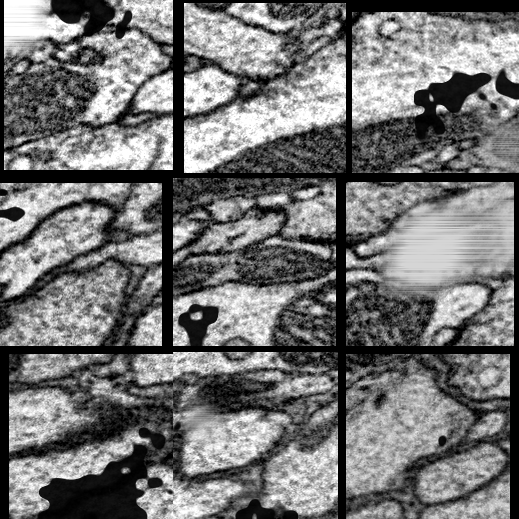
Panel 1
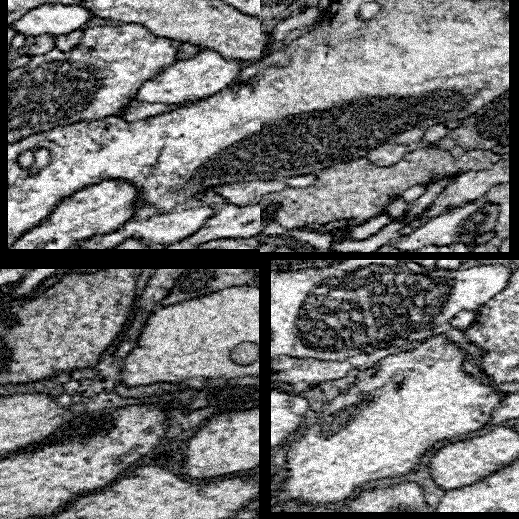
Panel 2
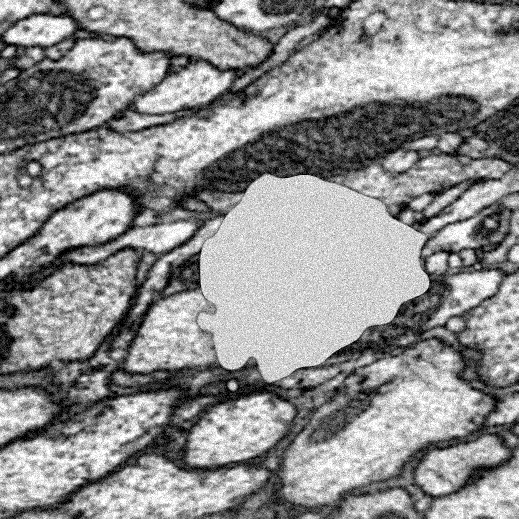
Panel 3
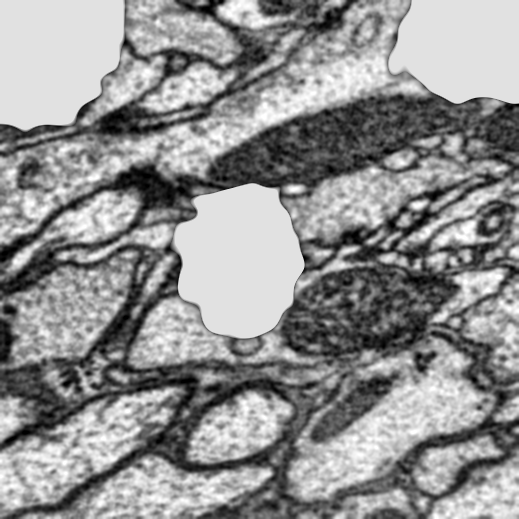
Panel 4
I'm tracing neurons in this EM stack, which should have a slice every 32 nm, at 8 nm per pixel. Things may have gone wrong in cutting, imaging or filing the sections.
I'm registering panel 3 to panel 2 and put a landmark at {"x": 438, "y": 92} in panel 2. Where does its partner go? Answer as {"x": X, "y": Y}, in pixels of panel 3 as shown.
{"x": 449, "y": 100}

